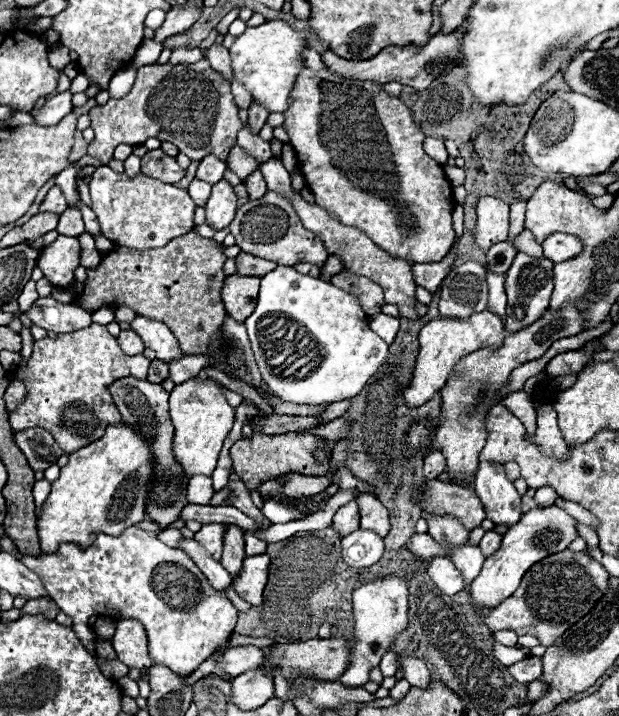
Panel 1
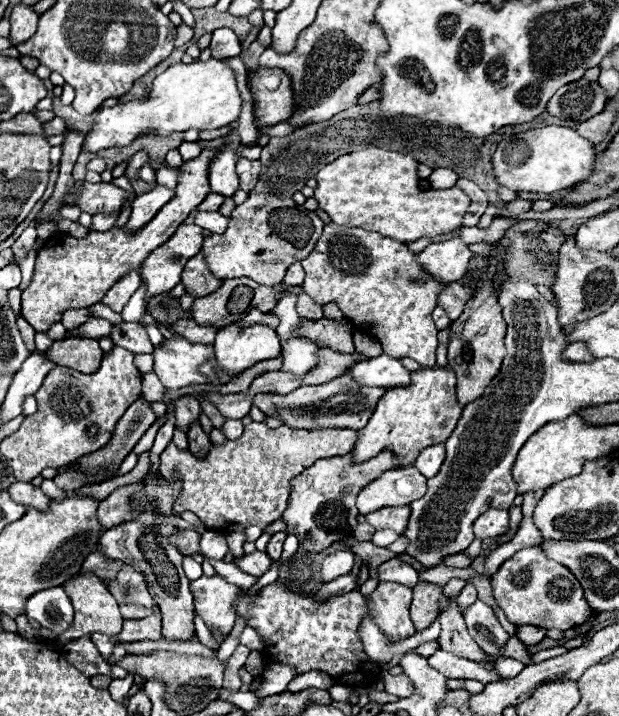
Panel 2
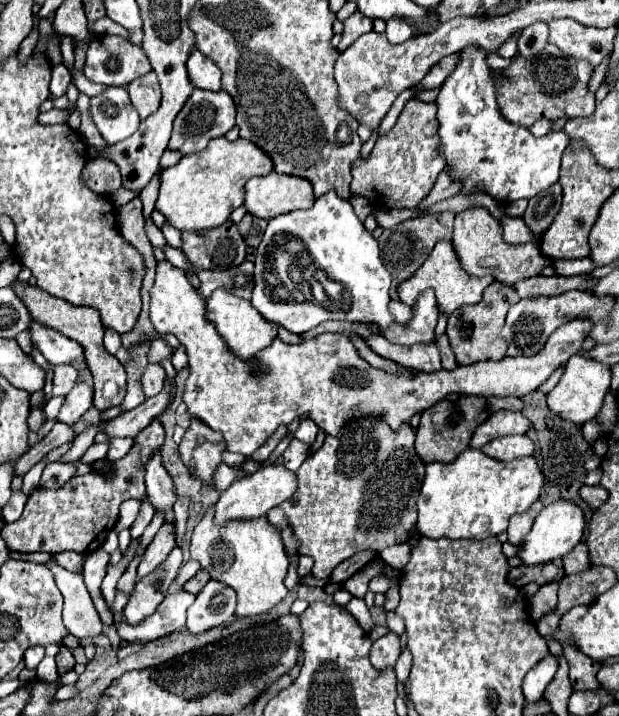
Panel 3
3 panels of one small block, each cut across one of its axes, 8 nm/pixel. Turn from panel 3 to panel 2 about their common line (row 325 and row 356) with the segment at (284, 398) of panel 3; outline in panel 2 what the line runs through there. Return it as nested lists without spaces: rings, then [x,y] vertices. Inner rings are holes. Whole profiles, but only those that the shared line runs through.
[[[174,334],[166,338],[152,352],[154,372],[162,380],[164,388],[178,390],[192,384],[206,384],[206,376],[200,374],[200,364],[214,358],[212,344],[192,344],[184,336]],[[584,342],[568,344],[568,348],[562,352],[562,356],[570,362],[588,362],[588,360],[592,360],[592,354],[590,354],[590,350]]]

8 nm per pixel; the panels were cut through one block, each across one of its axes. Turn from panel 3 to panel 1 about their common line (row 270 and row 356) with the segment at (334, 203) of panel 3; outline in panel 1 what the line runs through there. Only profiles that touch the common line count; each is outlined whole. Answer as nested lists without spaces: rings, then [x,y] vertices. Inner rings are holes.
[[[278,266],[262,276],[258,306],[248,316],[246,328],[264,382],[276,396],[294,404],[324,406],[354,398],[388,360],[388,344],[368,328],[368,316],[354,296],[330,282],[300,274],[292,266]]]

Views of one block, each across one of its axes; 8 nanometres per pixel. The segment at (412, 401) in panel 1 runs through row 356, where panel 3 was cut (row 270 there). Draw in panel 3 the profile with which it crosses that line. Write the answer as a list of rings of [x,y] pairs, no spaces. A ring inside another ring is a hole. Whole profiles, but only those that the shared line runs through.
[[[440,242],[436,244],[436,248],[430,252],[428,260],[420,266],[420,270],[410,276],[408,280],[404,280],[396,292],[398,292],[398,298],[400,302],[408,304],[408,306],[416,306],[416,298],[420,296],[420,292],[424,292],[426,288],[432,288],[436,292],[436,304],[438,304],[438,310],[440,314],[446,314],[450,316],[452,312],[456,312],[460,306],[466,306],[466,304],[478,304],[482,300],[482,292],[484,288],[492,282],[492,276],[484,276],[484,278],[476,278],[476,276],[468,276],[458,260],[456,260],[456,252],[452,252],[452,244],[450,242]]]

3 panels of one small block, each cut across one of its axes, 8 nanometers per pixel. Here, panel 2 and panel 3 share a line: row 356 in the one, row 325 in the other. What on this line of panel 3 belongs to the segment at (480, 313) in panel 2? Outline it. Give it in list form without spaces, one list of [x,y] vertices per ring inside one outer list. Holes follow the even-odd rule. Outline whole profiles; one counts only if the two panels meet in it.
[[[494,280],[484,290],[484,298],[482,298],[480,304],[474,304],[474,306],[468,306],[468,308],[460,308],[460,312],[456,312],[456,316],[448,318],[446,336],[450,340],[452,352],[456,356],[456,362],[460,366],[482,362],[482,360],[502,360],[504,358],[506,344],[504,344],[504,338],[502,338],[500,332],[502,332],[508,308],[512,304],[516,304],[518,300],[520,300],[520,296],[518,296],[518,292],[512,286],[500,284],[498,280]]]

